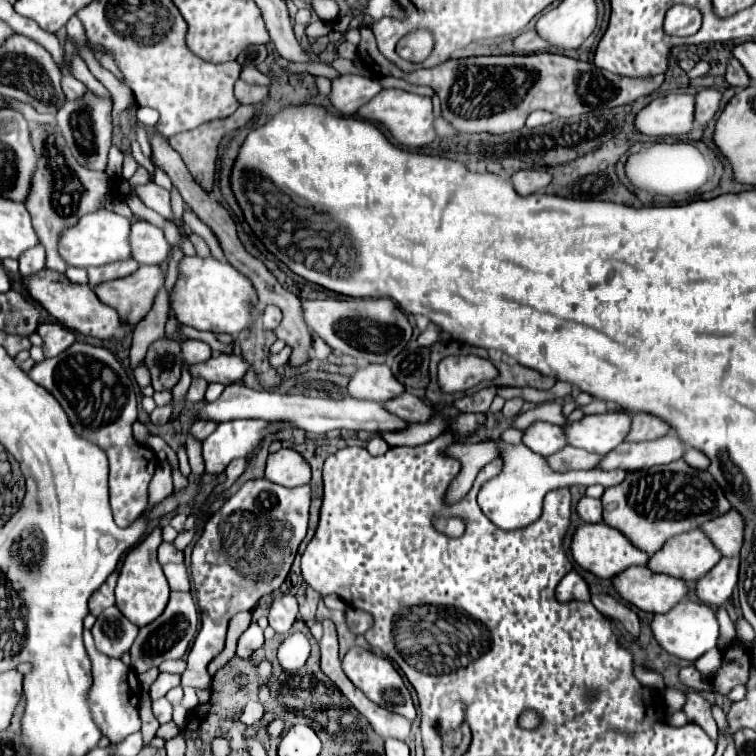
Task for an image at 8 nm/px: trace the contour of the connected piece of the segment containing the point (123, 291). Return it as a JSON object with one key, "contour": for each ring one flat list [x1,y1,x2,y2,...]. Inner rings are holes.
{"contour":[[139,265,133,275,97,285,95,293,103,303,115,307,123,321,137,325,151,311,163,283,165,271,159,265]]}

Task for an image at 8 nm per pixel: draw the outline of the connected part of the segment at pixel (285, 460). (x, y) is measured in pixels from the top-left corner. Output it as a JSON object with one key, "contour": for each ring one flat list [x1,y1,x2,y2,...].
{"contour":[[283,447,269,455,265,479,285,487,301,487,311,481,311,467,297,451]]}

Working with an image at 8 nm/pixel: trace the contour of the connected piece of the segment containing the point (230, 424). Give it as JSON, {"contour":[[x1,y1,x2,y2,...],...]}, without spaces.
{"contour":[[235,419,219,423,203,441,205,473,219,475,237,457,249,457,269,435,277,435,287,423,267,423,263,419]]}

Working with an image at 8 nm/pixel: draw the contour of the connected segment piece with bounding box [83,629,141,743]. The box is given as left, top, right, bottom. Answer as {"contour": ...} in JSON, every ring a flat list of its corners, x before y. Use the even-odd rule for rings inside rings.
{"contour":[[87,629,83,631,83,641,85,641,87,655,91,659,91,665,93,665,93,687,89,691,89,705,91,705,93,721,97,723,99,731,105,737,109,737,111,743,119,743,129,733,135,733,135,731,141,729,141,720,139,711,137,711,140,702,140,689,137,675,121,659,111,659,111,657,103,655,93,645,91,631,87,631]]}

